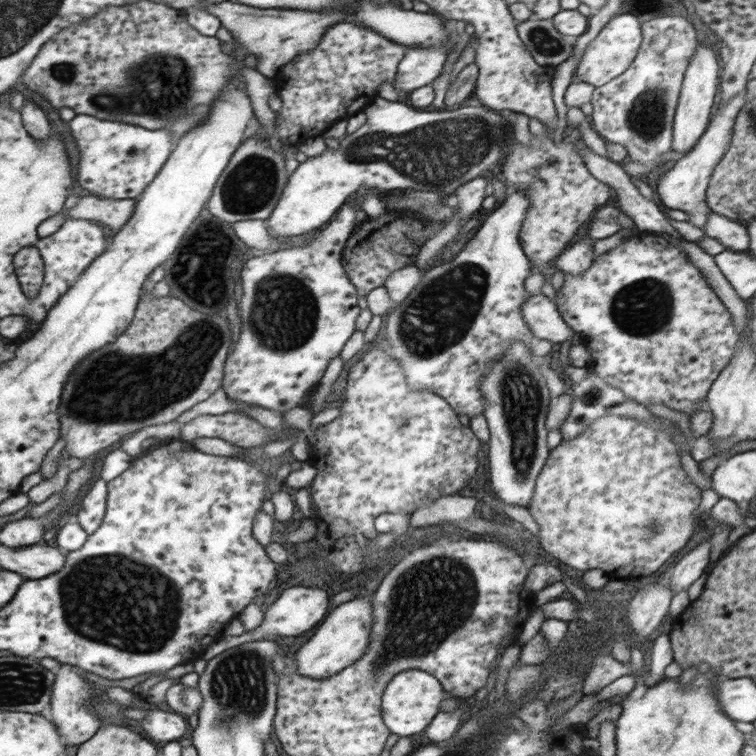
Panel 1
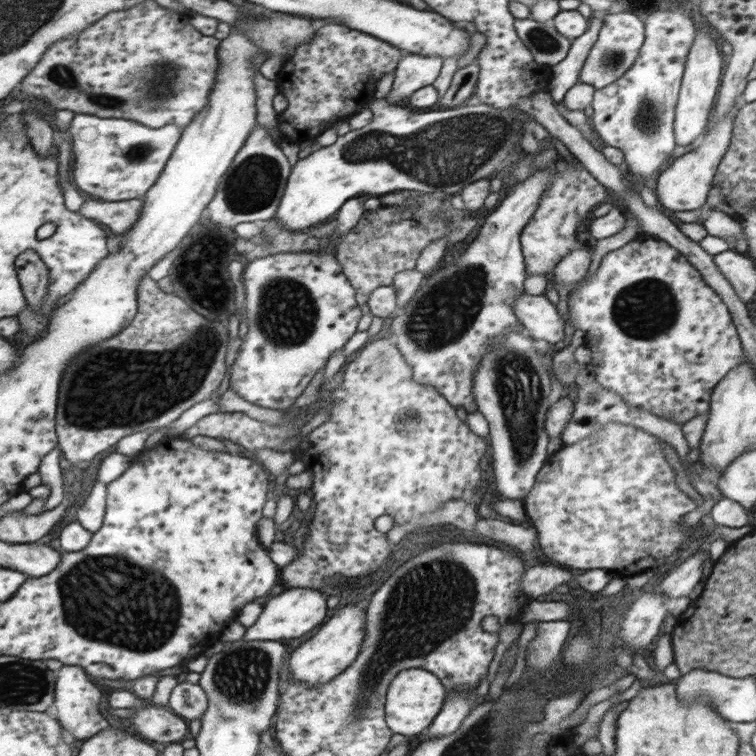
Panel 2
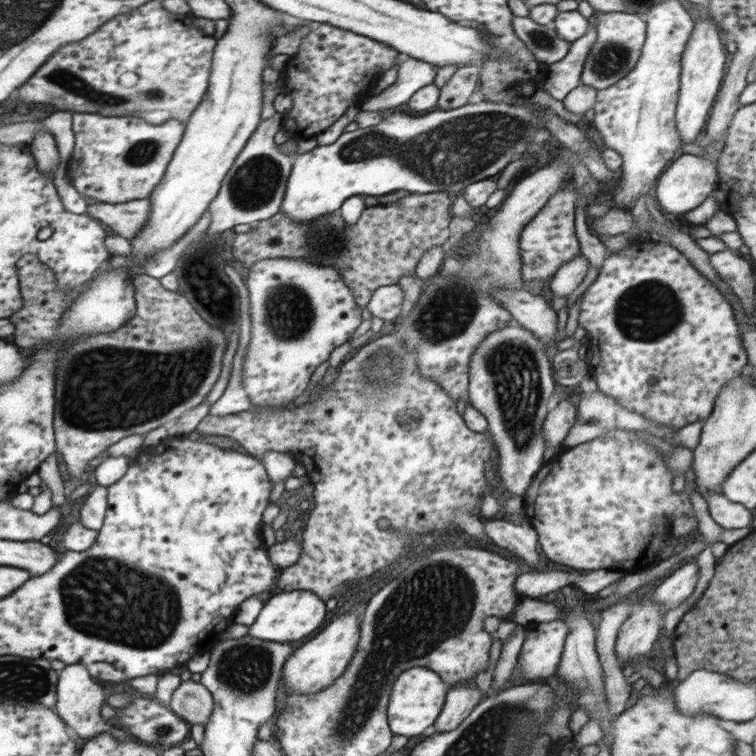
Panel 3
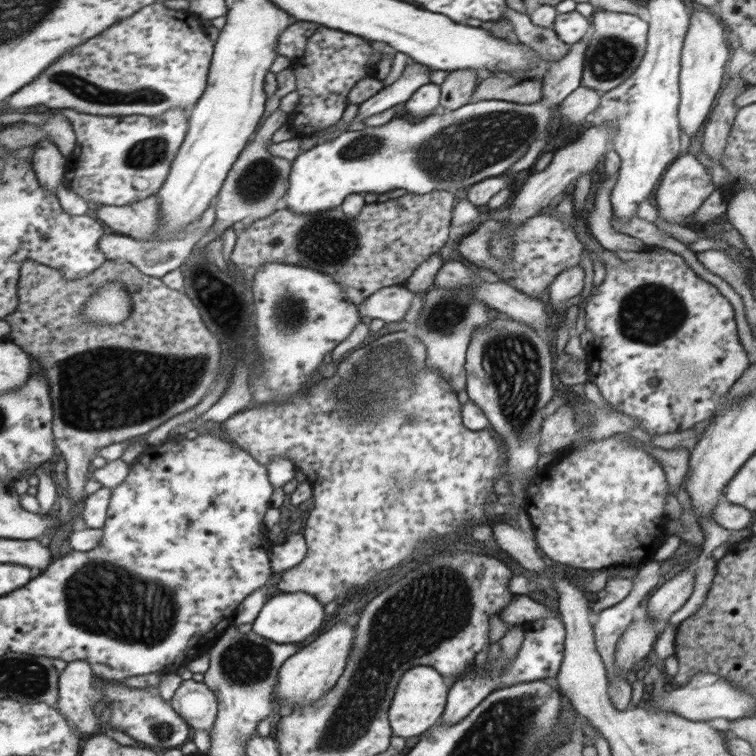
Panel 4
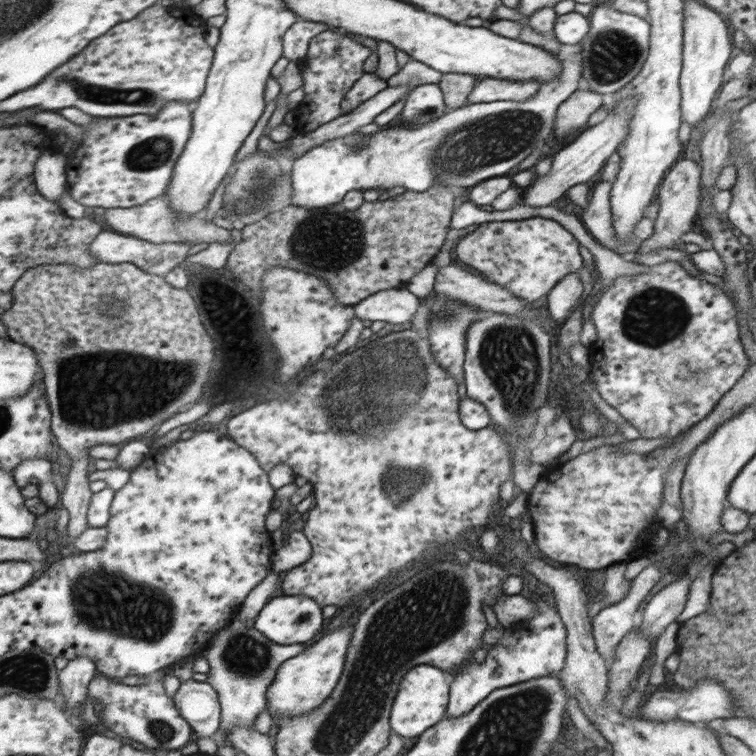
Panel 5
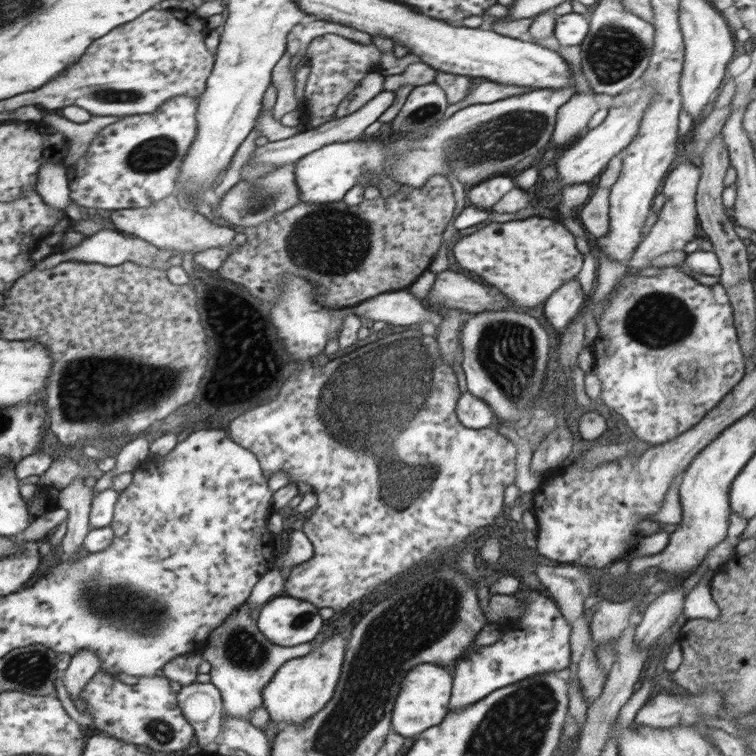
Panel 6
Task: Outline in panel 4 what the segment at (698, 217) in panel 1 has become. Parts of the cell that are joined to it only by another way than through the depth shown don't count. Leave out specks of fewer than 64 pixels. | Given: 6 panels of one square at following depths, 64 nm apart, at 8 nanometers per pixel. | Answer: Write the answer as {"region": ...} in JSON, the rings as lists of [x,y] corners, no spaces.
{"region":[[[692,153],[682,155],[666,169],[660,180],[656,190],[657,214],[668,222],[680,224],[684,218],[692,216],[716,189],[711,169],[702,166]]]}

